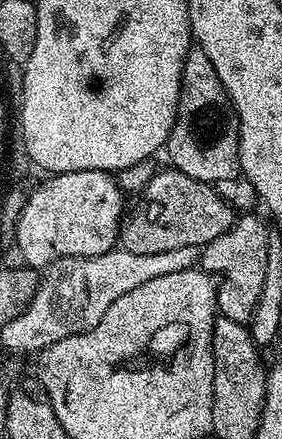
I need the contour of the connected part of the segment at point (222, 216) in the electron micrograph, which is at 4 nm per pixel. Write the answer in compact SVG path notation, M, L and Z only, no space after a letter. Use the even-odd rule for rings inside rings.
M166 167L163 173L156 174L143 187L138 210L131 217L129 214L128 220L121 226L121 248L132 251L132 255L156 255L160 251L176 251L180 247L205 247L212 243L212 239L227 233L236 220L233 207L214 189L217 188L211 182L192 179L192 175L184 175L179 169Z

